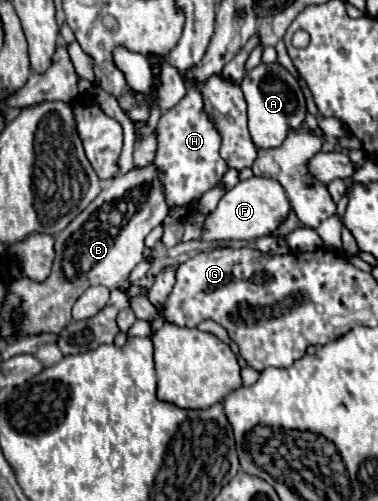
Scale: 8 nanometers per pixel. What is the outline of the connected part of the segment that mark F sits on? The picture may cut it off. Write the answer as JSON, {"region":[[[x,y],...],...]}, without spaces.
{"region":[[[249,178],[237,182],[217,204],[213,212],[205,216],[201,240],[251,240],[271,234],[289,214],[289,200],[283,186],[271,178]]]}

